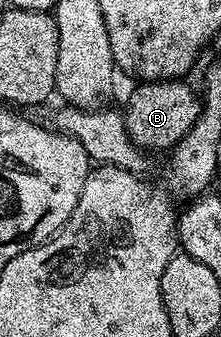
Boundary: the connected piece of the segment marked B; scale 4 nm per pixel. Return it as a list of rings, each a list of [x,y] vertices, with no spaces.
[[[187,80],[175,81],[145,81],[137,84],[137,89],[128,97],[128,102],[122,105],[124,126],[130,139],[139,149],[165,149],[171,151],[178,142],[194,127],[200,118],[201,98],[187,85]]]

